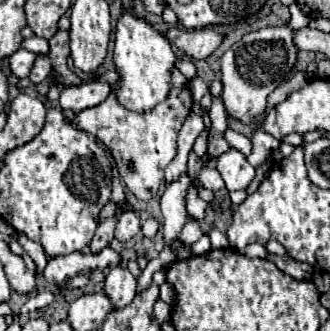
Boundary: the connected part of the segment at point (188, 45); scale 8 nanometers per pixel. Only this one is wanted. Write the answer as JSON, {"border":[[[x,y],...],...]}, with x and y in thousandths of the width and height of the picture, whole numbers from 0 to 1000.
{"border":[[[521,82],[503,94],[503,112],[515,130],[527,130],[558,166],[582,172],[582,178],[624,178],[673,124],[679,106],[661,100],[642,82],[618,82],[618,88],[539,88]]]}

